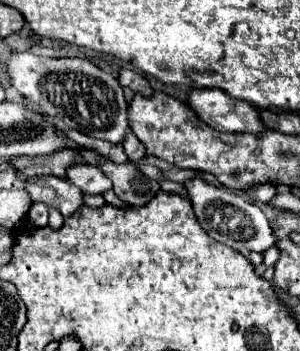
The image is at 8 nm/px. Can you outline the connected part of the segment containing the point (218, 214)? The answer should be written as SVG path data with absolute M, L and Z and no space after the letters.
M202 177L188 179L182 185L186 189L188 199L192 201L192 209L196 213L200 227L218 243L224 243L242 255L250 255L252 251L264 253L266 249L270 249L274 245L274 235L268 225L268 217L244 193L236 193L232 189L212 185L208 181L204 181Z

